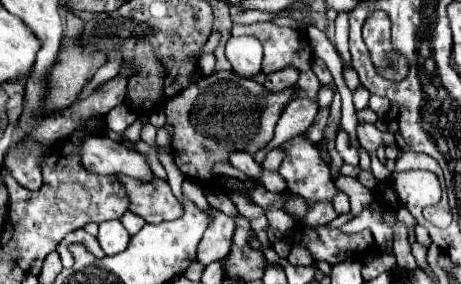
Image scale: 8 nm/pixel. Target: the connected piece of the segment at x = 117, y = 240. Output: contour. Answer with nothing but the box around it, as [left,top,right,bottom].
[97,221,129,255]

